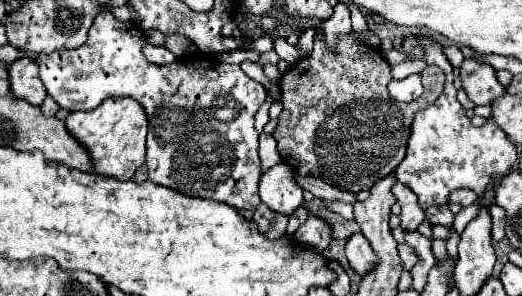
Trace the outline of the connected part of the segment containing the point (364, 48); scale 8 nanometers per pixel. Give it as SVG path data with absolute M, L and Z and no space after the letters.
M316 29L314 51L296 61L280 79L284 111L272 135L278 141L282 161L298 175L322 177L322 181L350 193L370 189L376 181L392 173L406 153L414 113L438 99L444 73L434 65L424 69L424 93L410 103L394 101L388 95L388 83L390 65L378 49L340 35L334 51L330 51L326 35Z

